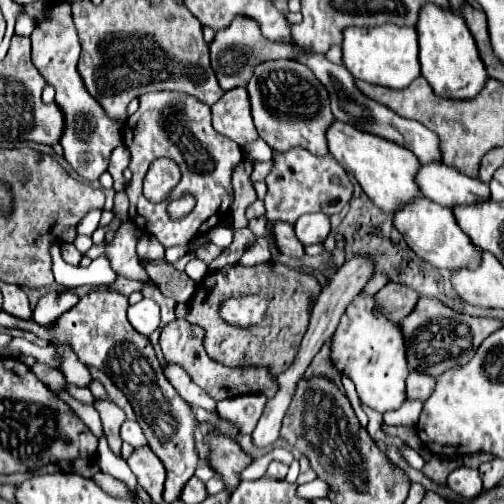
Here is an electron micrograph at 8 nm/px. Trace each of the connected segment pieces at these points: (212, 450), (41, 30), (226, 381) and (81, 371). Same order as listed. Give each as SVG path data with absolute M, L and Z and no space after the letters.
M213 435L209 441L209 459L207 465L215 471L215 475L225 483L227 491L237 489L241 483L241 471L251 465L251 457L241 449L233 435Z
M70 2L51 3L45 13L45 19L37 23L31 33L33 43L33 63L49 85L55 89L55 103L65 117L65 127L61 135L61 147L67 163L85 179L97 181L103 171L107 171L111 151L123 143L121 129L123 123L107 117L105 109L89 95L85 83L77 71L77 61L81 53L77 29L71 17Z
M175 319L171 323L167 323L161 329L161 337L159 337L159 345L163 349L165 359L181 363L181 367L185 367L185 371L191 375L191 379L203 387L215 401L223 401L223 399L231 399L237 397L239 393L263 393L267 397L273 397L277 391L277 379L273 379L265 369L255 369L255 367L245 367L245 369L225 369L221 363L209 359L207 351L201 347L201 329L193 327L191 323L183 321L183 319Z
M57 347L57 353L63 355L63 359L61 359L61 371L63 371L65 379L69 383L73 383L73 385L87 387L87 383L91 381L89 369L79 363L79 359L73 355L73 351L69 351L69 347Z

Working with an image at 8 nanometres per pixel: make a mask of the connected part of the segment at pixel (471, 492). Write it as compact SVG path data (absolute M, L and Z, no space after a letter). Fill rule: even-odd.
M459 467L459 469L451 471L447 485L455 495L459 495L463 499L475 499L483 491L479 471L471 469L471 467Z

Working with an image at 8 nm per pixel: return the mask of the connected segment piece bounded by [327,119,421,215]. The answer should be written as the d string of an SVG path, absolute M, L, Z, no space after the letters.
M337 119L329 125L327 143L329 143L327 145L329 153L345 167L345 171L349 171L359 181L359 185L363 187L367 197L377 207L381 207L385 213L391 215L393 211L397 211L397 207L401 207L409 199L415 199L417 195L421 195L413 181L415 173L419 171L419 161L409 149L405 149L393 141L387 141L379 135L359 131L357 127L353 127L349 123L341 123Z

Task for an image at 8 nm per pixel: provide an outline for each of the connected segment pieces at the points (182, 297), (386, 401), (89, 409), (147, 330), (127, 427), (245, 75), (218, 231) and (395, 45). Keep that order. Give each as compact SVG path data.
M143 261L143 267L149 279L157 285L157 289L165 297L171 297L177 303L183 303L183 301L189 301L189 295L193 295L195 281L189 279L185 273L179 273L173 265L147 265Z
M357 295L345 309L341 323L331 339L331 363L347 375L357 389L359 401L379 413L401 407L405 397L405 379L409 375L405 359L405 337L401 325L377 309L375 295Z
M73 397L67 401L67 405L73 407L77 415L81 415L81 419L87 423L87 427L89 427L97 437L101 437L101 423L99 423L99 417L97 417L97 409L95 409L95 405L81 403L81 401L73 399Z
M143 299L137 305L129 307L129 323L133 329L145 337L149 337L159 327L159 305L153 299Z
M125 419L125 423L121 425L121 439L125 443L129 443L131 447L135 447L135 449L147 445L145 443L145 435L143 435L139 423L137 421L131 421L131 419Z
M235 19L231 27L215 35L211 43L211 65L215 69L221 89L229 91L233 87L245 87L245 83L249 83L253 75L253 67L263 59L293 59L291 51L297 51L297 47L281 47L281 43L265 43L261 31L251 19Z
M218 225L207 233L207 237L215 245L227 248L232 243L233 232L223 225Z
M347 27L343 29L343 65L353 73L355 79L383 85L391 89L407 87L419 75L419 47L417 47L417 31L413 27Z

